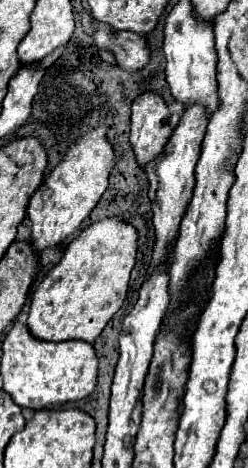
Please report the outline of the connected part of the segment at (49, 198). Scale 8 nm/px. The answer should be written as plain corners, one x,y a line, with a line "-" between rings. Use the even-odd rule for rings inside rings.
92,128
88,134
74,140
64,154
62,162
50,172
50,176
34,192
28,204
28,218
32,228
32,244
36,252
62,244
70,234
78,230
84,218
98,204
100,196
108,188
110,170
114,168
114,150
106,140
106,128

